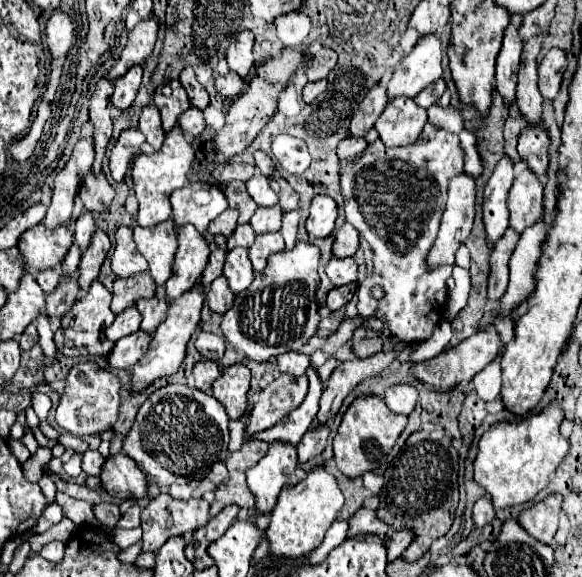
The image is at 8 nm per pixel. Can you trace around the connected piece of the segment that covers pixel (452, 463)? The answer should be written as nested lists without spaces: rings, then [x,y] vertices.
[[[415,431],[407,443],[403,445],[401,453],[397,455],[395,463],[391,463],[385,469],[385,485],[379,493],[379,517],[393,525],[395,529],[411,527],[415,531],[415,537],[409,545],[409,549],[403,553],[403,557],[419,559],[423,553],[429,551],[429,545],[433,539],[443,537],[453,523],[455,509],[459,503],[459,455],[451,447],[451,439],[443,431],[425,433]]]

